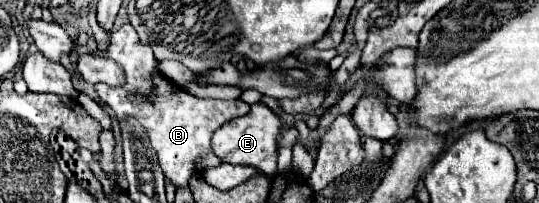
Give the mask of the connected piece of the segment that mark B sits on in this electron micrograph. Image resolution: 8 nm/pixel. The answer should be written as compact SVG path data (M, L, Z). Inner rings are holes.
M124 24L120 30L110 30L108 34L112 40L108 52L96 50L94 54L118 62L126 72L126 86L112 88L106 84L96 84L96 92L98 92L100 100L116 112L116 116L120 120L126 116L134 116L140 120L140 124L148 132L150 146L158 154L164 176L176 186L188 186L190 176L196 176L196 174L204 172L206 168L220 166L222 162L214 156L210 138L228 120L250 112L250 106L246 102L242 102L240 98L236 98L236 100L202 100L202 98L196 98L196 96L188 94L186 90L178 88L168 78L160 76L152 48L138 40L138 34L130 24Z

